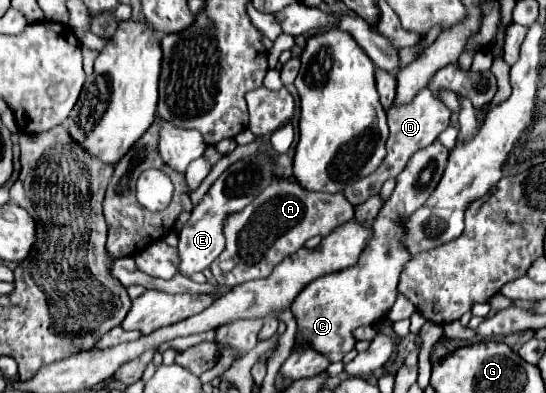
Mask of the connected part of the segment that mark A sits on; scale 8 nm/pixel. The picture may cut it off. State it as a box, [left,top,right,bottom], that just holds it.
[210,177,354,289]

